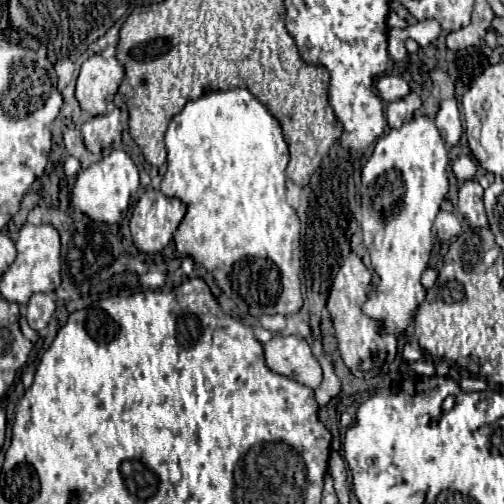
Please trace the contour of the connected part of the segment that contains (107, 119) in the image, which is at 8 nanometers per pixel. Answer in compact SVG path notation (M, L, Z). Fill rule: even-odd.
M117 108L104 115L90 117L82 125L82 139L92 153L100 153L104 147L121 139L122 132L127 129L127 122L128 113Z

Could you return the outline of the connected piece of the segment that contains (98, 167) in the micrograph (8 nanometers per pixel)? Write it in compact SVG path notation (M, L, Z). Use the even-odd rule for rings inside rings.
M114 149L104 155L98 163L82 169L76 177L76 185L72 189L72 205L88 215L94 221L102 223L118 223L128 211L128 199L132 201L140 186L139 171L130 159L130 155L122 149Z

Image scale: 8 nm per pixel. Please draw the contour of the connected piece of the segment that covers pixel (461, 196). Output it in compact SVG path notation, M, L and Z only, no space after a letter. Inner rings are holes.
M466 181L458 191L458 211L472 227L486 227L488 217L484 211L484 189L478 181Z

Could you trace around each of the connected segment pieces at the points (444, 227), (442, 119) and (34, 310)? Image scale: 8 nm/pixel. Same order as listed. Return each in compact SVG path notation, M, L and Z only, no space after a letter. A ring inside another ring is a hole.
M440 211L434 219L434 231L436 231L436 239L440 243L448 243L454 239L454 235L458 235L460 231L460 221L454 213L446 213Z
M444 99L440 103L440 109L434 117L434 123L436 123L436 127L438 127L438 131L444 137L448 147L452 147L460 141L462 123L460 123L460 113L458 113L456 99Z
M46 293L32 295L32 299L28 301L28 309L26 309L28 325L34 331L42 331L50 323L50 319L54 315L54 309L56 309L56 303L50 295L46 295Z

